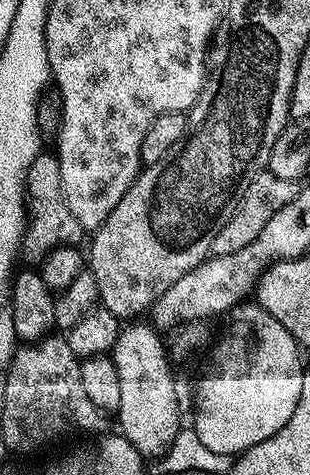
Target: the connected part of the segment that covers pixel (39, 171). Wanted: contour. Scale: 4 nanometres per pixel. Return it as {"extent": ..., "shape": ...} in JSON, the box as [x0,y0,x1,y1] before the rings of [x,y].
{"extent":[21,153,84,265],"shape":[[[40,153],[26,174],[26,228],[22,234],[21,258],[30,262],[27,264],[38,265],[52,249],[78,247],[82,238],[84,239],[84,232],[80,221],[72,217],[68,201],[64,201],[57,154]]]}

